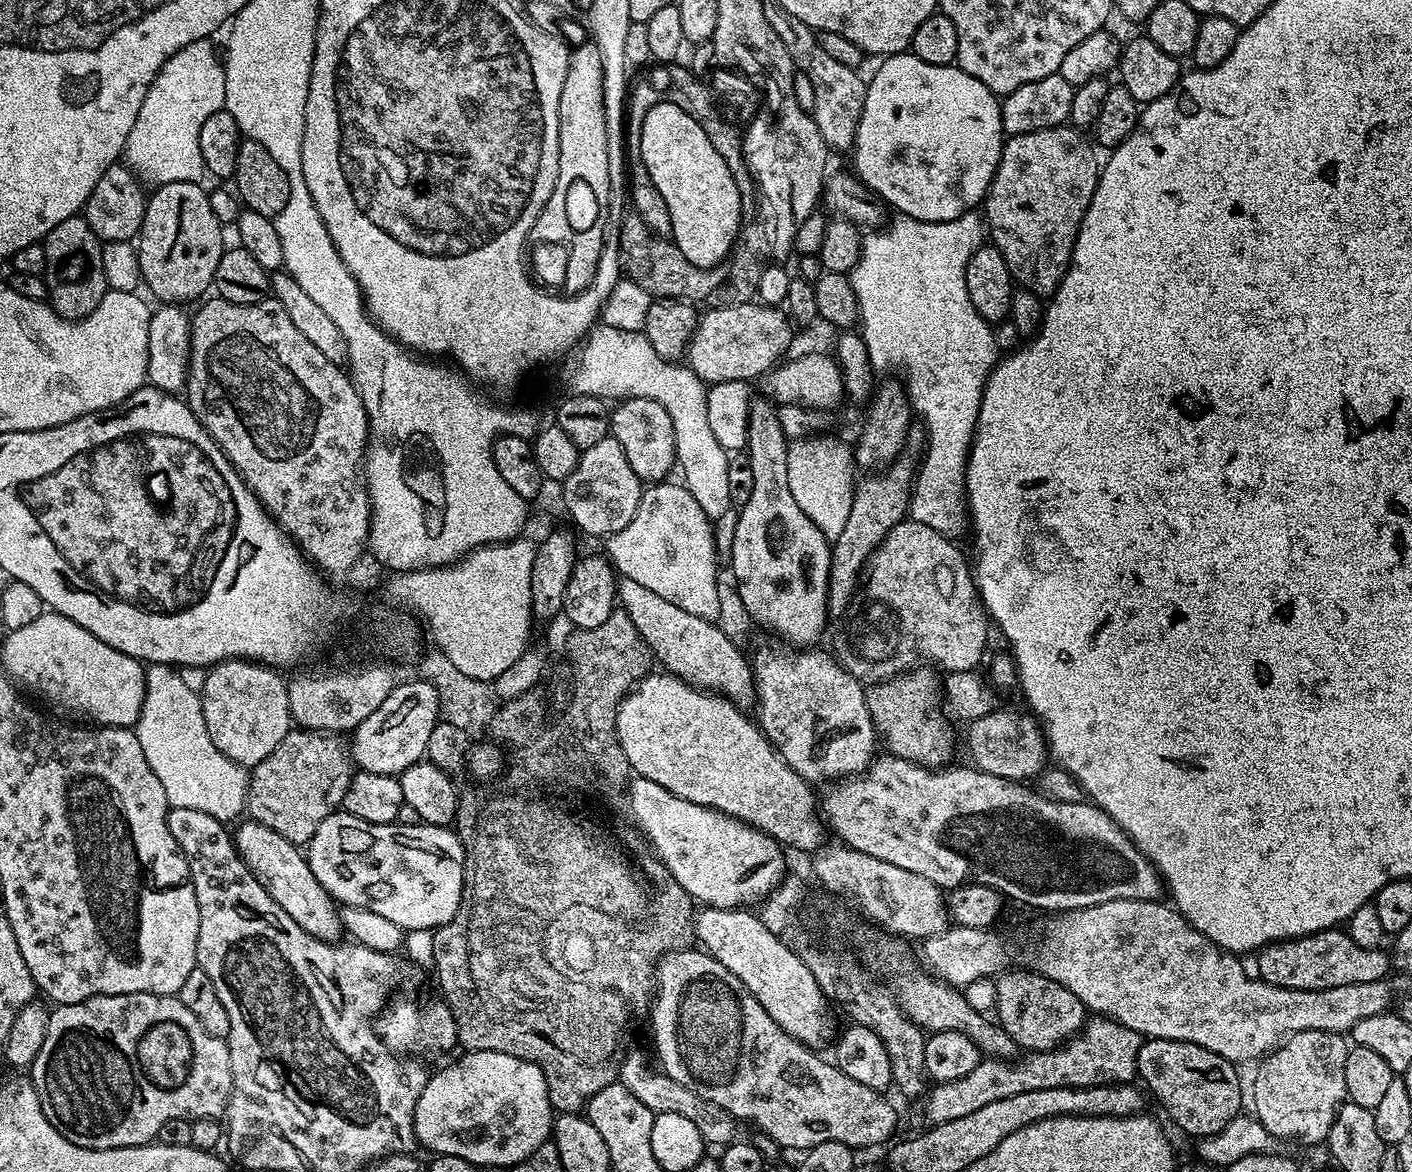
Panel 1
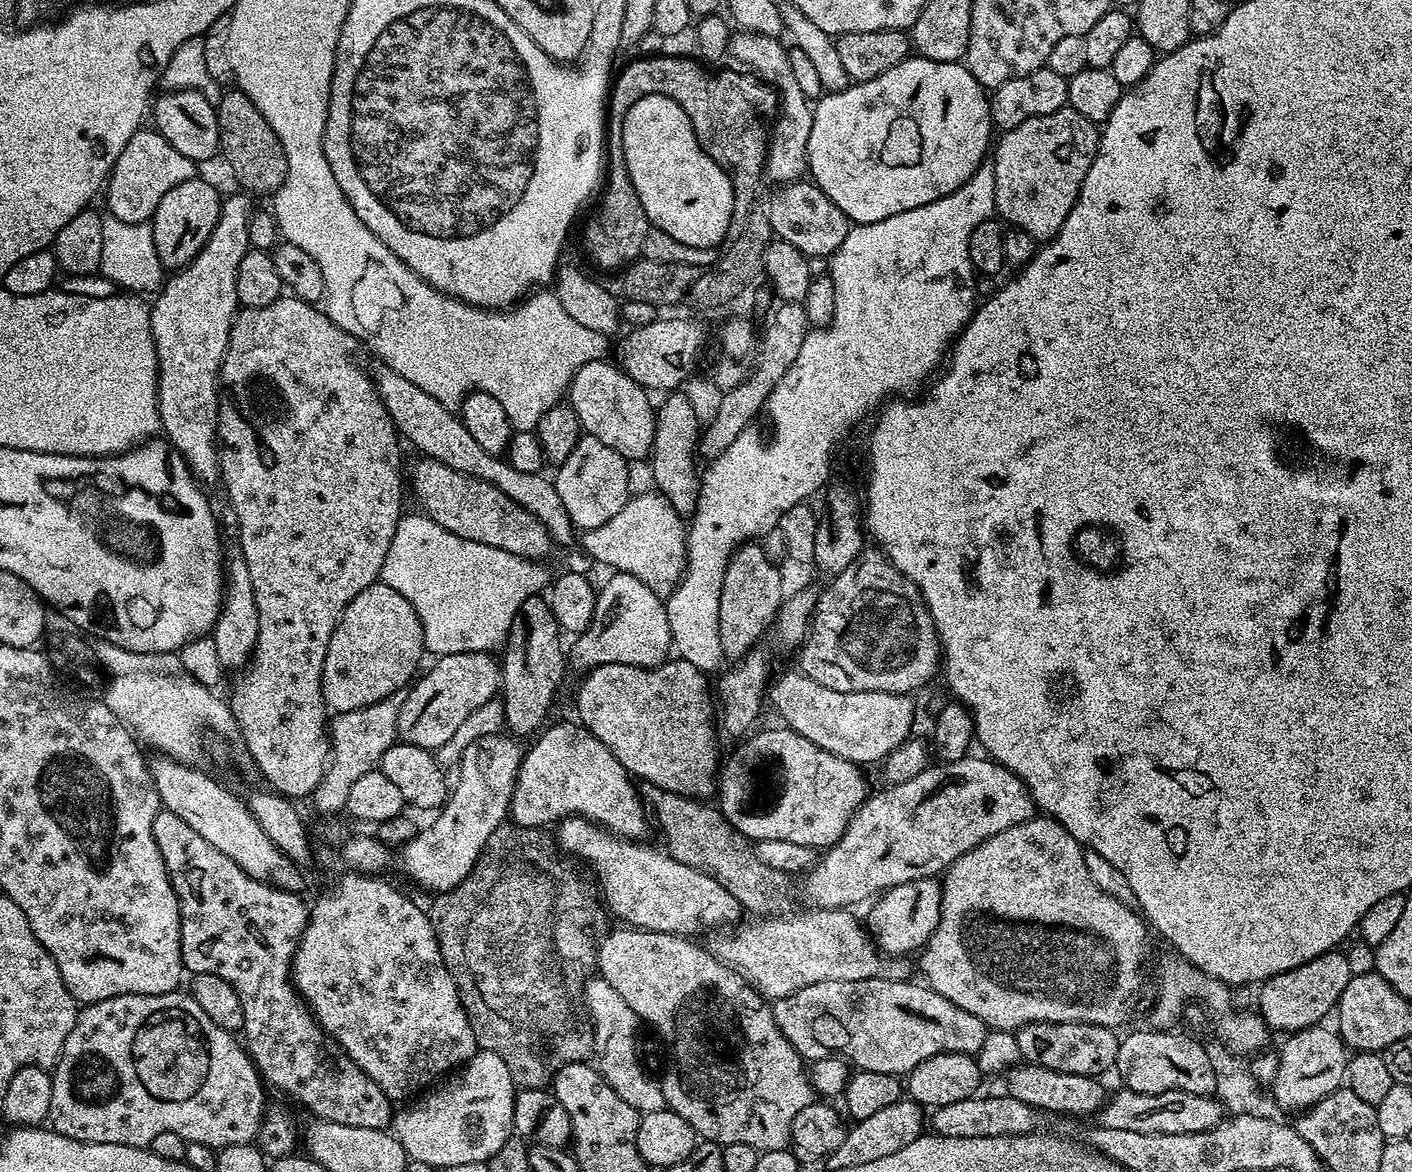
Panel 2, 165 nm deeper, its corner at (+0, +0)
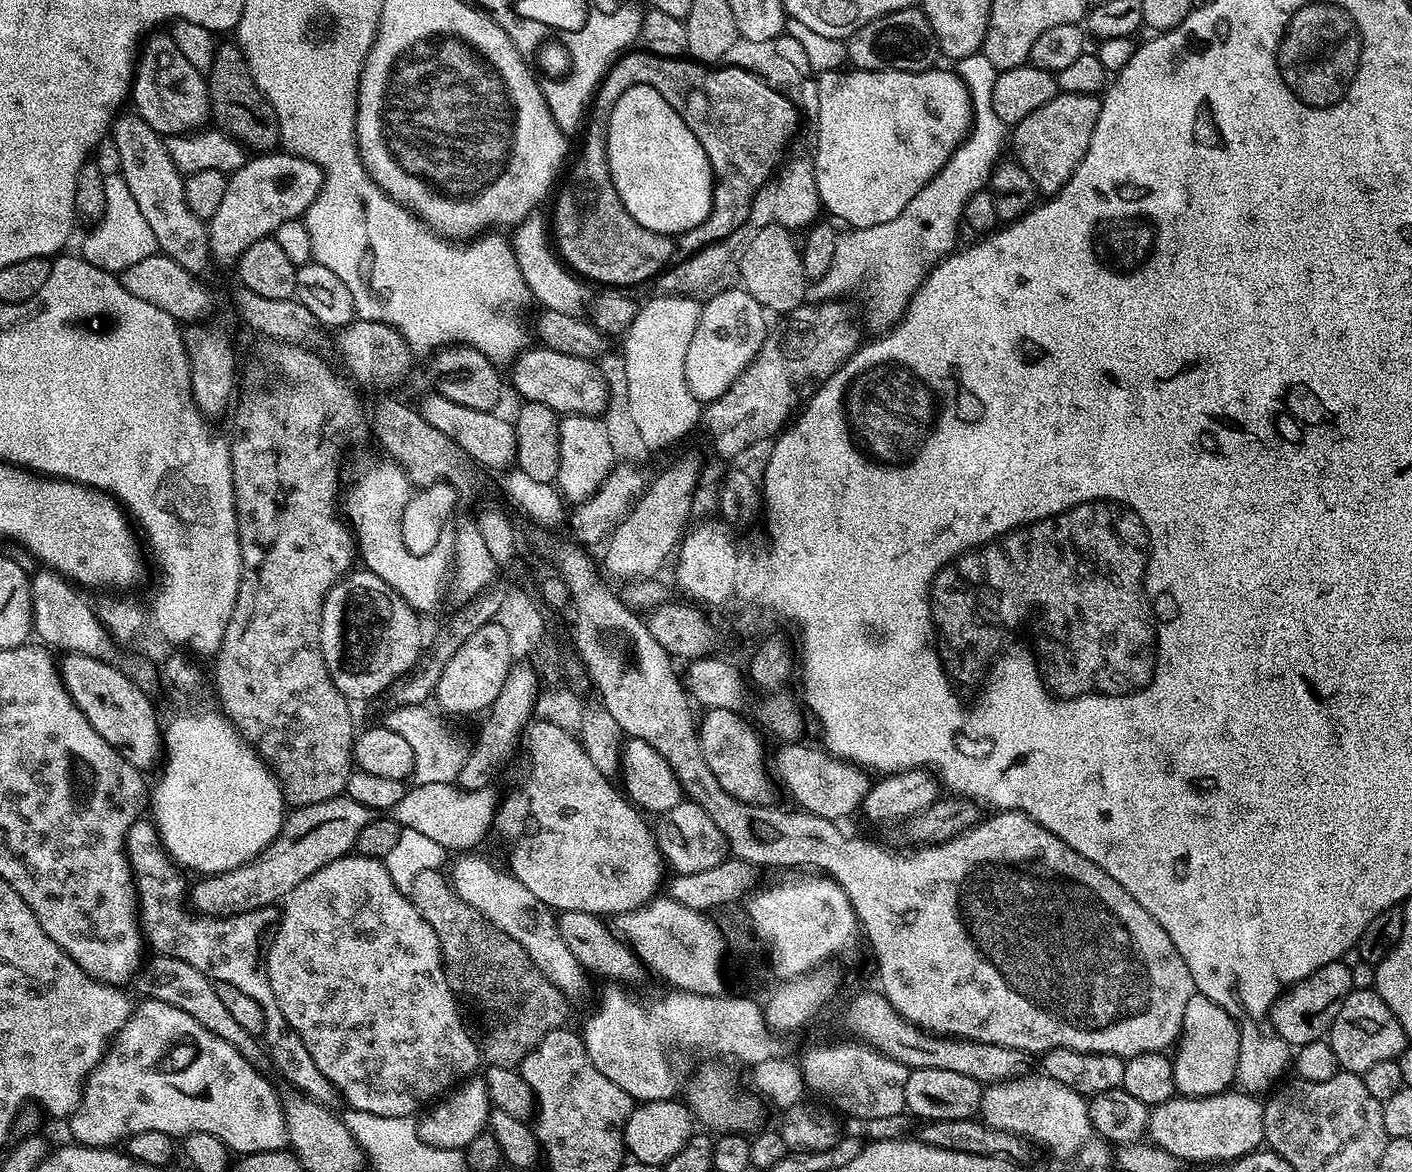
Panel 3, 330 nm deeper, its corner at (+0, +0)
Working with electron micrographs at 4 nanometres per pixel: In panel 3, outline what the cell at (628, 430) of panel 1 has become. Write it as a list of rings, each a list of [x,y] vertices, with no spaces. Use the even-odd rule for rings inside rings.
[[[532,346],[520,353],[510,365],[512,384],[516,392],[525,401],[542,402],[542,406],[550,406],[557,414],[564,416],[600,416],[603,408],[610,404],[608,384],[604,381],[604,372],[596,360],[578,358],[574,354],[558,354],[558,350],[550,350],[543,346]]]

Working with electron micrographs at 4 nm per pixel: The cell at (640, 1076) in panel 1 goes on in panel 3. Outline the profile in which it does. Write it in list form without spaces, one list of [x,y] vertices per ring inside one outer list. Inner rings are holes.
[[[472,850],[465,851],[452,864],[450,883],[452,889],[478,914],[484,916],[485,921],[499,932],[505,932],[530,958],[530,962],[543,976],[569,998],[575,998],[583,990],[586,980],[586,970],[570,954],[570,946],[562,942],[562,934],[556,929],[556,916],[553,909],[544,905],[541,900],[534,898],[518,878],[512,876],[511,871],[503,867],[495,868],[484,856],[475,856]]]

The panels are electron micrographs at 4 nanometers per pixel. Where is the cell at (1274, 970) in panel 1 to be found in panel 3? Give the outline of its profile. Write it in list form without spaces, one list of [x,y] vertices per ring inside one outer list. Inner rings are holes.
[[[1335,960],[1302,978],[1272,1003],[1270,1027],[1286,1041],[1289,1046],[1309,1044],[1321,1039],[1331,1029],[1334,1018],[1338,1018],[1338,1010],[1342,1010],[1342,1002],[1354,991],[1352,986],[1352,970],[1344,960]]]

